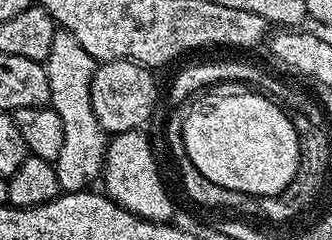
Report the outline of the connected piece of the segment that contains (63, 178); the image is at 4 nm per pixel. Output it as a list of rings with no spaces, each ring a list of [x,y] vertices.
[[[64,29],[58,30],[55,41],[51,41],[51,53],[47,60],[47,81],[49,82],[49,102],[48,106],[55,109],[55,113],[59,113],[59,121],[63,121],[63,150],[59,152],[59,157],[56,161],[57,176],[59,177],[59,185],[62,192],[66,191],[84,191],[94,186],[93,182],[102,178],[105,169],[105,150],[109,148],[110,136],[103,129],[103,125],[99,125],[99,121],[95,117],[95,109],[91,107],[91,81],[93,80],[93,74],[97,72],[99,66],[98,60],[91,57],[91,53],[87,53],[87,49],[83,49],[83,45],[79,45],[79,41],[75,41],[75,37],[69,31]]]

